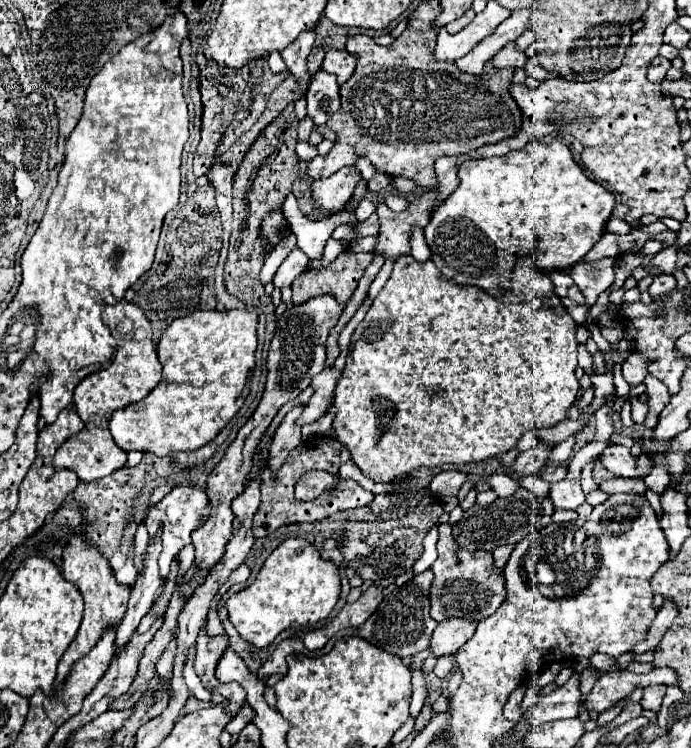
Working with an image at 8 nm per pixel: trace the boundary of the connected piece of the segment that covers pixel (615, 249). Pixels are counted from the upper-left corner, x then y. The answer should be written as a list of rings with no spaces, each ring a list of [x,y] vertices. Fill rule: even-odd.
[[[604,231],[602,239],[590,249],[590,253],[582,259],[584,263],[592,263],[592,261],[600,261],[604,257],[620,257],[620,247],[618,247],[618,235]]]

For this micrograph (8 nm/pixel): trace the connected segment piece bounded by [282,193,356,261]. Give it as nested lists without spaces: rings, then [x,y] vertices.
[[[288,193],[286,201],[282,205],[282,211],[286,213],[286,217],[290,217],[290,231],[298,239],[298,249],[302,249],[310,261],[322,259],[324,245],[330,239],[336,225],[342,225],[342,223],[348,223],[352,227],[356,225],[354,215],[348,215],[346,211],[321,218],[321,220],[312,221],[308,217],[304,217],[304,213],[298,207],[294,193]]]

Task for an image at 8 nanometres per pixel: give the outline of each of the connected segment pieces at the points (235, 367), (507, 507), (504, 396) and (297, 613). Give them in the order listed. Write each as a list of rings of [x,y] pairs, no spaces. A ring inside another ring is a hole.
[[[246,309],[196,311],[192,315],[174,319],[164,329],[162,339],[158,341],[158,357],[164,367],[162,381],[148,393],[148,397],[126,405],[126,409],[114,411],[110,417],[110,433],[116,445],[124,451],[148,451],[162,457],[174,451],[194,451],[204,443],[212,441],[236,415],[248,393],[246,381],[248,373],[254,367],[254,351],[258,345],[256,323],[258,315]]]
[[[518,487],[514,491],[514,495],[510,495],[510,497],[504,497],[504,499],[498,497],[490,505],[476,503],[468,511],[464,511],[462,519],[454,525],[452,537],[454,537],[456,545],[462,549],[468,549],[468,551],[482,549],[482,551],[492,553],[500,545],[508,545],[508,543],[514,545],[514,543],[522,541],[526,535],[542,531],[546,525],[552,523],[552,513],[554,513],[554,505],[548,497],[536,497],[526,487]]]
[[[400,255],[394,259],[394,271],[384,285],[384,289],[378,293],[374,299],[370,311],[366,317],[358,323],[356,331],[352,333],[352,349],[346,359],[346,367],[342,373],[342,379],[338,381],[338,389],[334,395],[334,411],[336,417],[332,421],[332,427],[336,431],[336,439],[342,441],[350,455],[352,461],[360,467],[360,471],[374,479],[376,483],[390,483],[398,475],[412,473],[418,467],[436,467],[444,463],[478,463],[490,457],[498,457],[512,449],[516,441],[522,437],[524,431],[528,429],[542,429],[542,427],[554,427],[558,425],[570,405],[574,403],[574,397],[578,395],[580,383],[574,375],[574,369],[578,367],[576,359],[576,323],[562,305],[560,297],[554,293],[554,285],[550,277],[536,267],[534,257],[520,257],[516,261],[514,273],[520,273],[524,279],[524,289],[520,291],[506,291],[506,297],[496,299],[488,295],[486,291],[478,287],[468,287],[468,285],[456,285],[450,283],[438,269],[436,265],[428,259],[424,263],[414,261],[410,255]]]
[[[286,539],[264,561],[254,583],[228,597],[226,607],[240,637],[260,649],[266,649],[284,629],[314,629],[330,615],[338,597],[340,577],[336,565],[332,561],[322,561],[316,547],[308,541]]]

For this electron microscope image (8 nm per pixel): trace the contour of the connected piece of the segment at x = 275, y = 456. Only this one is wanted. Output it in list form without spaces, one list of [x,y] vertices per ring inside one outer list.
[[[298,405],[292,411],[288,411],[288,415],[284,417],[284,421],[280,423],[280,427],[274,433],[274,443],[270,447],[270,459],[268,459],[268,467],[272,467],[272,471],[280,469],[284,465],[290,449],[300,445],[300,441],[302,441],[300,429],[296,427],[296,419],[300,417],[302,407],[304,405]]]

